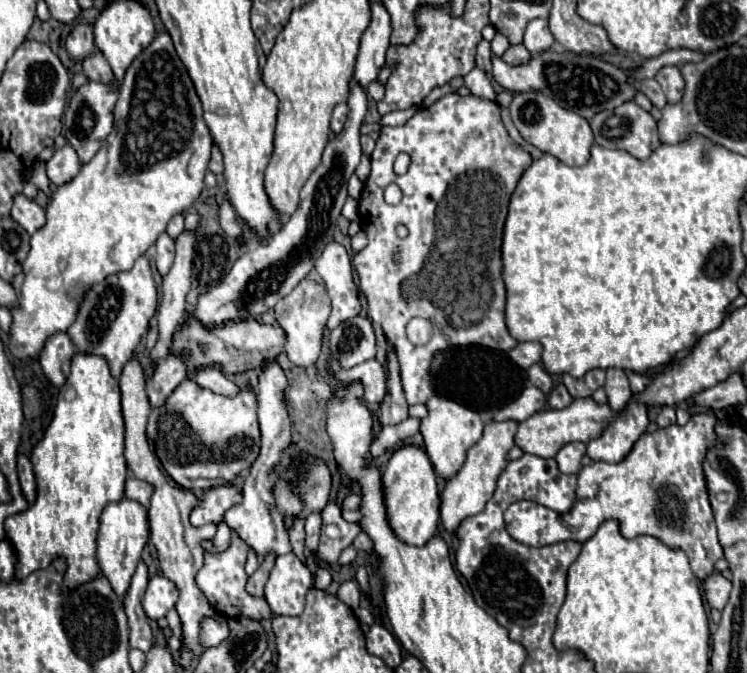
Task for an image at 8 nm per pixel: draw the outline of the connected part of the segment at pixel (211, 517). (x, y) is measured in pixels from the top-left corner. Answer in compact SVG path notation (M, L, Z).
M223 484L213 486L209 490L203 490L203 496L199 498L199 504L191 510L191 524L193 526L205 526L205 524L221 524L223 514L239 504L243 500L241 488L237 484Z

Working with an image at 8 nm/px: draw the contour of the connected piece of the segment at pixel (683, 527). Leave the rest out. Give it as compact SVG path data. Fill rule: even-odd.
M695 414L685 426L673 424L653 434L643 434L617 464L591 462L583 466L577 476L575 502L567 514L547 510L531 500L513 502L505 510L507 532L527 546L547 546L563 540L583 544L603 520L615 518L625 538L649 534L659 538L667 548L681 548L691 562L693 574L699 580L707 578L713 572L713 564L723 556L701 468L705 450L715 440L715 422L717 418L711 414ZM605 508L611 508L611 514Z

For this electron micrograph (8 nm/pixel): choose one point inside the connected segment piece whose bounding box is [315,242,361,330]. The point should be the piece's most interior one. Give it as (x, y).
(334, 267)

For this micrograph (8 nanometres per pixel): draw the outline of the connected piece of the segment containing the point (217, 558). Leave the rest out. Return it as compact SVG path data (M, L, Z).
M233 532L233 542L231 546L221 552L221 554L205 554L205 564L197 574L197 586L203 590L203 594L207 596L209 604L213 606L213 610L221 612L227 618L237 618L239 614L247 616L247 618L255 618L255 620L263 620L271 616L271 610L267 606L267 602L263 598L255 598L249 596L245 592L245 582L247 582L247 574L243 570L245 560L247 560L247 544Z

